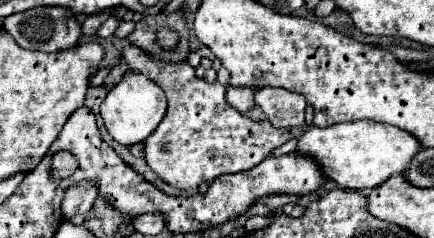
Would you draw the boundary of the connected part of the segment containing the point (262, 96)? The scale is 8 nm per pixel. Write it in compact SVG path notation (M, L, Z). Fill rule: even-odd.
M261 88L255 92L255 102L265 112L267 120L279 128L295 128L305 122L305 98L281 88Z

